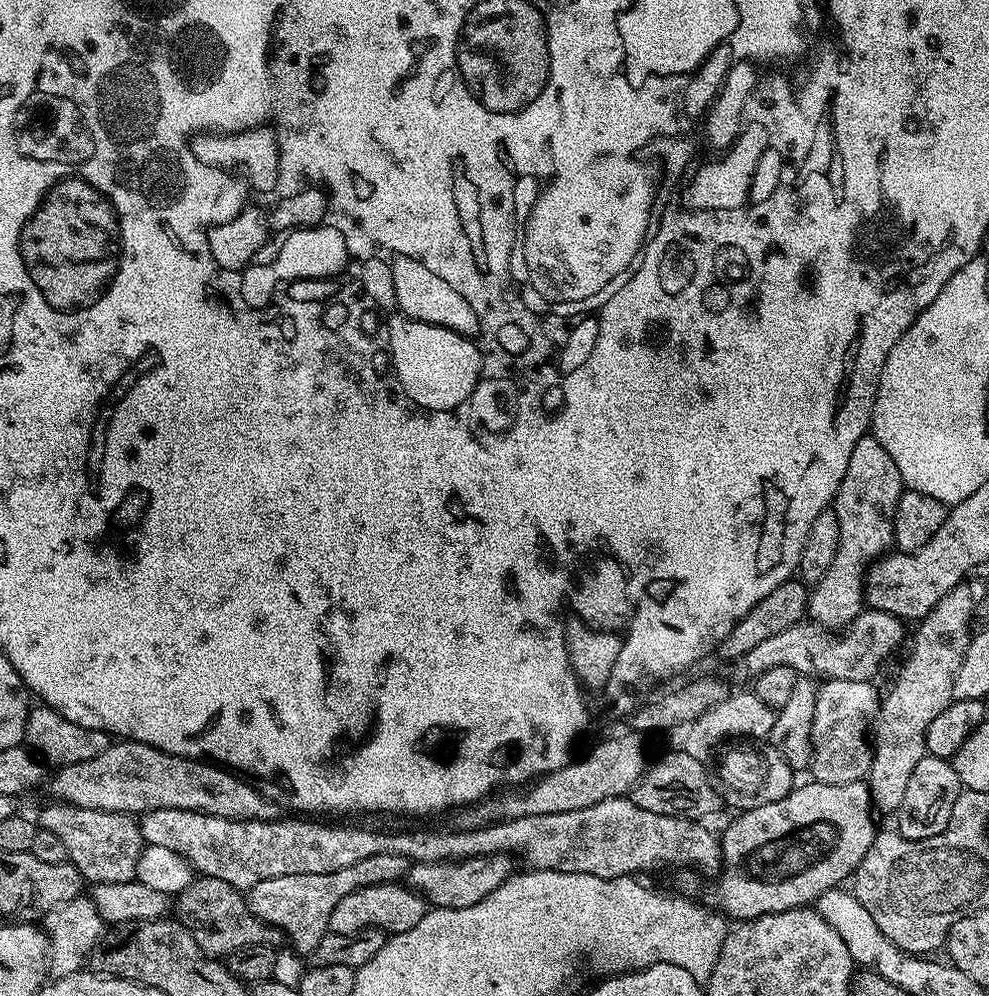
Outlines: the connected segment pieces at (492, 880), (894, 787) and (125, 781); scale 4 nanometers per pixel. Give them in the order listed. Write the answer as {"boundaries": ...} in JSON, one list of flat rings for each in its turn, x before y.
{"boundaries":[[[492,852,489,856,467,856,464,860,415,862,409,867,406,883,409,888,428,901,432,908,461,908,482,902,486,894,494,894,502,882,514,874,513,857,506,852]],[[961,583,943,596,930,614,915,625,916,637,908,652,908,661,900,668,900,677,892,689,883,693,880,708,870,733,872,765,866,777,873,805,888,814,895,813,896,807,906,794,910,774,914,766,926,755,926,730,930,722,950,706,954,694,954,674,962,666,966,646,972,641,972,592,967,583]],[[120,738,109,743,108,748,102,750,102,754,98,754,96,758,86,758,86,762,66,764,57,767,53,772,56,773,53,776,51,773,46,784,46,788,52,791,51,799,86,810,143,814,159,808,177,808,187,812,214,814,227,820,274,820,282,812,281,805,269,800,255,783,233,774,223,766,203,760,187,760,185,756,175,756,149,744,127,738]]]}

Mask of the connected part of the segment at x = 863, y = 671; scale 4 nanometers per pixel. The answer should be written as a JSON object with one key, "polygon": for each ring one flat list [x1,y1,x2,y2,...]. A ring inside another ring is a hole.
{"polygon":[[869,607,861,610,846,630,825,630,818,624,801,622,782,630,782,634,774,634,774,638,766,638,766,642,758,642,758,646,754,646,754,650,750,650,746,655,741,656,734,664,736,676,740,680,751,682,756,679,758,674,762,674,766,670,774,670,774,666,790,666,804,678,819,678,821,681,875,681,876,675,880,672,880,667,899,650,900,643,904,640,904,628,906,628,905,621,900,620,894,614,890,614,886,610]]}

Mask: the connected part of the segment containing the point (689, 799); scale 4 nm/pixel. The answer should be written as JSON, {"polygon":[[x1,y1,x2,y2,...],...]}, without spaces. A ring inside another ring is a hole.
{"polygon":[[668,750,661,760,656,760,645,767,642,778,634,785,630,799,642,810,651,810,654,814,667,816,685,816,687,820,703,821,703,816,712,816,722,801,713,777,706,769,705,761,690,758,690,754,682,754,675,750]]}

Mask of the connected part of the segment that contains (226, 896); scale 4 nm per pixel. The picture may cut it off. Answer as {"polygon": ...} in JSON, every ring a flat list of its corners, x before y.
{"polygon":[[213,876,193,879,186,890,178,893,174,900,174,916,186,930,190,930,194,942,198,942,198,946,209,958,227,958,245,946,265,944,268,948,276,948,286,940,283,932,262,922,262,918,252,913,241,889]]}

